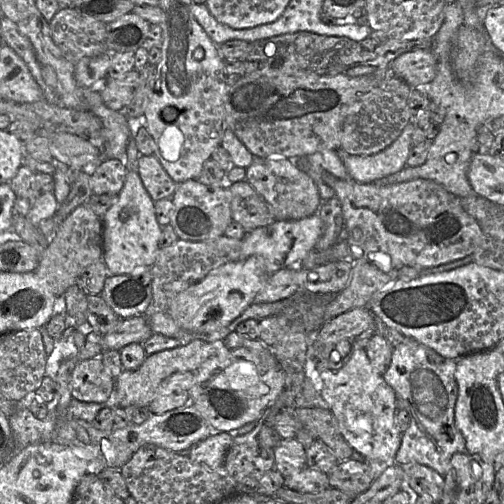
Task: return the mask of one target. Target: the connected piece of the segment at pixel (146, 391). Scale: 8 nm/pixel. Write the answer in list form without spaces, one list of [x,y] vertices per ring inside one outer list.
[[[235,331],[230,332],[223,340],[204,341],[195,339],[173,349],[163,350],[146,356],[136,370],[123,370],[116,378],[112,396],[106,402],[108,408],[125,408],[127,406],[148,407],[154,398],[159,385],[171,374],[178,371],[196,371],[202,362],[210,357],[229,357],[231,349],[247,348],[249,350],[270,350],[258,338],[248,338]]]

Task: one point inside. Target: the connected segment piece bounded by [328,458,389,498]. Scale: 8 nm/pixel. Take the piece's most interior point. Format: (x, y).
(353, 477)

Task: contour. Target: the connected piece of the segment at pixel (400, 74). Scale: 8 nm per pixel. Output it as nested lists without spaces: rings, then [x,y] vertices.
[[[415,49],[393,60],[390,71],[412,88],[423,89],[434,79],[437,62],[430,50]]]

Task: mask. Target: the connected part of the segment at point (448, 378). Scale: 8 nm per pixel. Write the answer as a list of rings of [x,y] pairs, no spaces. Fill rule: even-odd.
[[[405,338],[393,347],[390,365],[383,377],[396,398],[403,402],[410,419],[395,455],[397,464],[418,463],[445,476],[451,457],[455,453],[466,452],[465,439],[455,425],[454,410],[458,394],[456,362],[411,338]]]

